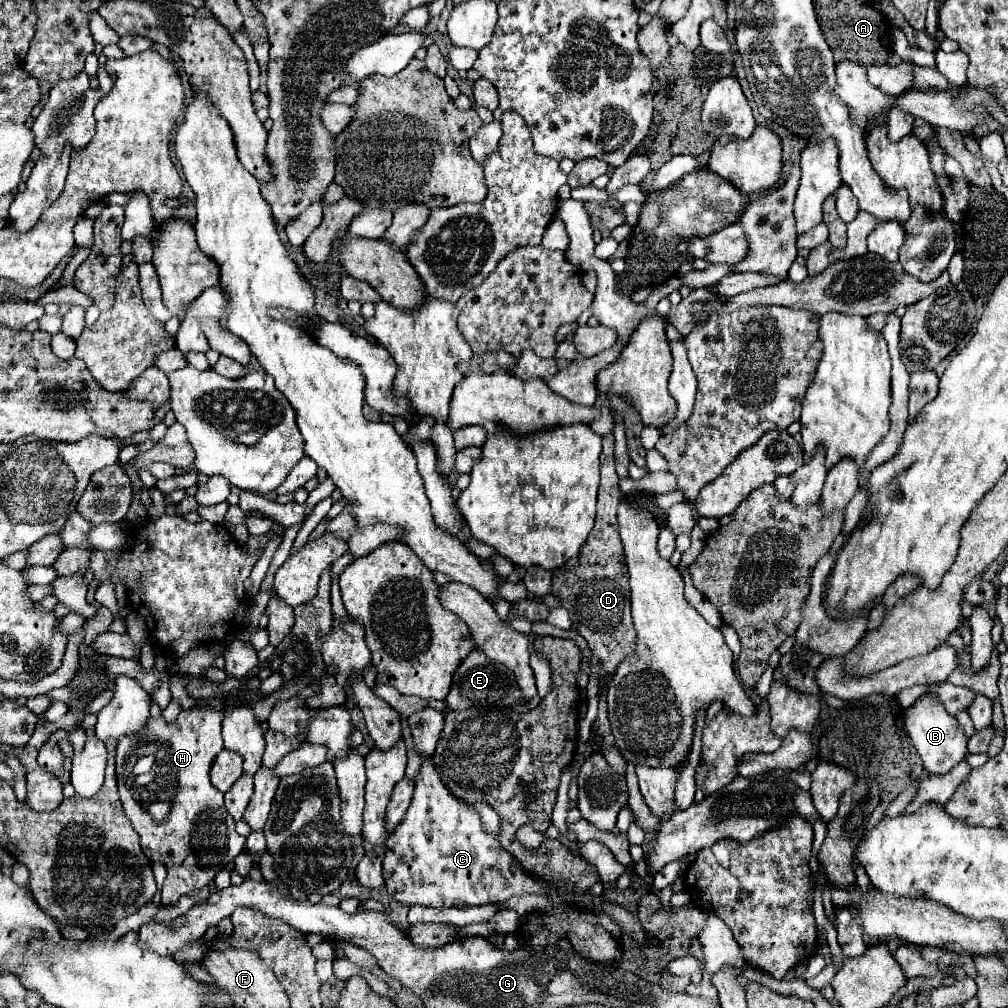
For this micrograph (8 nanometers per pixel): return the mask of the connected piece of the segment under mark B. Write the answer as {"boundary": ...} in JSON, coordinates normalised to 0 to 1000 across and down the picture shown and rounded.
{"boundary":[[[916,688],[904,702],[898,704],[898,724],[910,742],[916,760],[924,768],[939,768],[959,748],[959,730],[951,720],[949,712],[943,710],[926,688]]]}

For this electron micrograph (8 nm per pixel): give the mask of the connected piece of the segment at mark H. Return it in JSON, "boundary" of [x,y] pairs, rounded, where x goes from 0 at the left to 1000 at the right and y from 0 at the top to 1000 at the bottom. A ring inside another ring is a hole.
{"boundary":[[[195,698],[180,704],[172,716],[166,716],[162,710],[148,712],[136,728],[126,728],[116,734],[114,766],[120,798],[140,831],[144,849],[150,855],[162,855],[166,861],[166,871],[160,881],[162,901],[176,897],[180,889],[207,879],[213,867],[243,841],[243,831],[233,825],[233,813],[223,804],[221,788],[207,776],[211,752],[221,744],[219,714],[219,704]],[[148,750],[150,762],[142,768],[136,766],[138,754]],[[146,768],[150,768],[150,774],[140,776],[140,770]],[[152,796],[166,796],[170,800],[164,813],[156,815],[146,808]]]}

